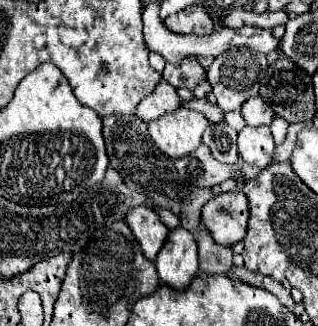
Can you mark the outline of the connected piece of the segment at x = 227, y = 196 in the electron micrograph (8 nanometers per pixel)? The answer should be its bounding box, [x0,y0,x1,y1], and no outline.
[200,192,248,246]

